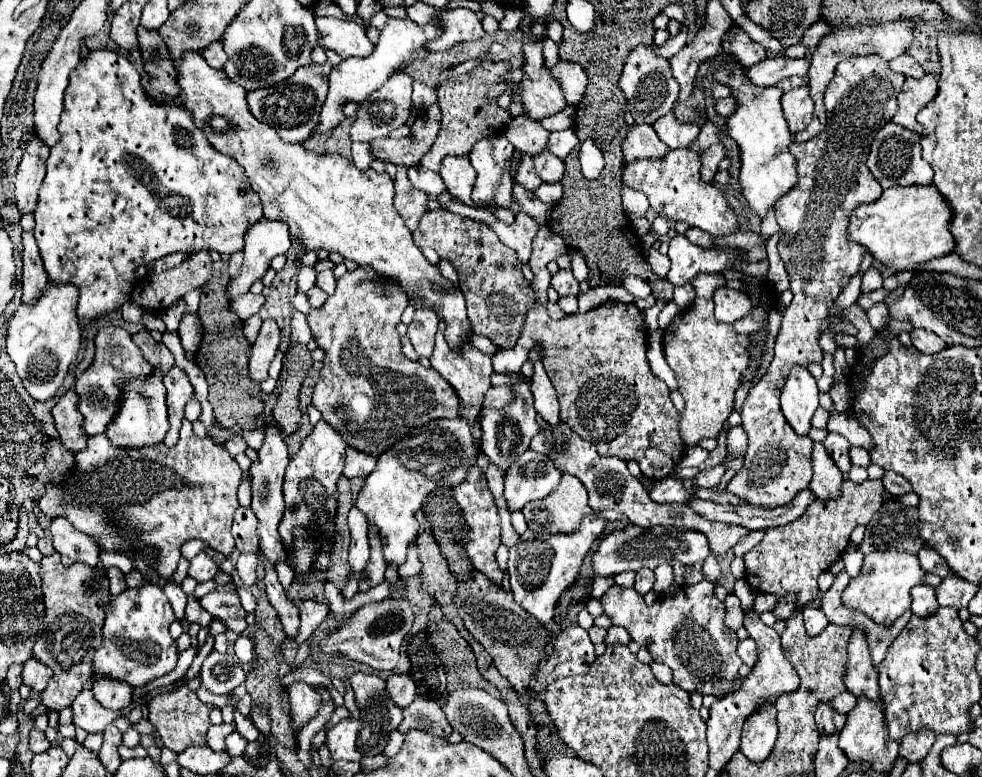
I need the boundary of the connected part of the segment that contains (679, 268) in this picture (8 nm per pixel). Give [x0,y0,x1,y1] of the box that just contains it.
[668,235,738,285]

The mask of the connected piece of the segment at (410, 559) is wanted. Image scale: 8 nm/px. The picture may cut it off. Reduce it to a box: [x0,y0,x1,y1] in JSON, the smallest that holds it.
[398,541,422,579]

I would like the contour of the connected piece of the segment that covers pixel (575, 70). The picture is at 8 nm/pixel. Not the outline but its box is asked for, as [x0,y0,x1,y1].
[552,61,586,105]

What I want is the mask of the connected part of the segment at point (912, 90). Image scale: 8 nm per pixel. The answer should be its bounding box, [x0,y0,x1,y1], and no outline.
[894,75,938,133]

